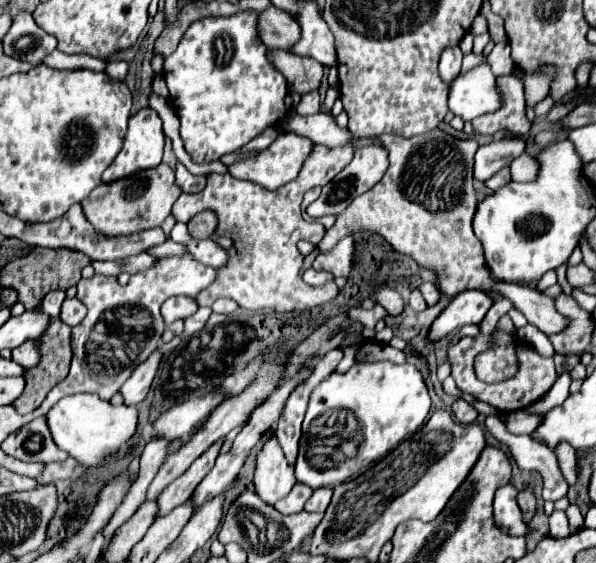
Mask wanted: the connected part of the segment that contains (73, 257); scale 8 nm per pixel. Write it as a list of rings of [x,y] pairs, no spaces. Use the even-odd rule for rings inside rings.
[[[35,247],[29,255],[21,259],[13,259],[7,263],[1,271],[1,285],[11,287],[17,291],[19,301],[25,305],[25,309],[33,309],[39,305],[43,295],[51,289],[69,289],[79,283],[81,279],[81,269],[89,265],[91,259],[85,253],[73,251],[73,249],[45,249],[45,247]]]

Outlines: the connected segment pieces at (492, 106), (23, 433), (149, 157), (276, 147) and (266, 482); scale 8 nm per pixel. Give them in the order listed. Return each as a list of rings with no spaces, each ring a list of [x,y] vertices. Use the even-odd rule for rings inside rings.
[[[487,63],[461,73],[449,85],[449,111],[471,121],[483,113],[497,111],[501,99],[495,89],[495,75]]]
[[[41,415],[21,427],[19,431],[11,433],[3,443],[1,449],[9,453],[11,457],[17,457],[21,461],[65,461],[69,455],[63,453],[49,431],[47,417]]]
[[[149,107],[137,111],[129,119],[129,131],[125,135],[123,149],[103,173],[103,183],[113,183],[137,171],[159,165],[163,157],[163,143],[165,137],[159,115]]]
[[[281,133],[279,139],[273,145],[269,145],[265,151],[261,151],[257,159],[245,159],[245,161],[233,163],[231,175],[237,177],[237,179],[247,179],[247,181],[259,183],[267,189],[279,189],[285,183],[293,181],[301,173],[301,167],[307,161],[307,157],[311,155],[311,149],[313,149],[311,139],[295,135],[295,133]]]
[[[269,435],[261,451],[257,453],[253,483],[257,495],[269,505],[283,499],[289,493],[289,489],[297,483],[293,467],[287,463],[275,435]]]

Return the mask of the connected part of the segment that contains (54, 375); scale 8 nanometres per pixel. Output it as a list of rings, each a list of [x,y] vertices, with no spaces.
[[[55,319],[51,321],[47,333],[41,337],[41,353],[43,353],[43,361],[35,367],[35,369],[27,369],[25,373],[25,391],[21,397],[17,397],[17,401],[13,401],[11,405],[15,407],[17,413],[25,415],[25,413],[31,413],[33,409],[37,409],[41,403],[43,403],[43,397],[47,397],[47,393],[67,377],[69,373],[69,365],[71,365],[71,357],[73,357],[73,351],[71,351],[71,327],[65,325],[63,321]]]

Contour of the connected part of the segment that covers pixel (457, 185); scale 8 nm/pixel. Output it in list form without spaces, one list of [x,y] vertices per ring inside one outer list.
[[[441,127],[409,139],[381,135],[379,141],[389,151],[389,169],[385,177],[367,193],[355,197],[353,203],[341,215],[337,215],[335,225],[327,229],[317,249],[327,253],[345,235],[375,231],[393,249],[413,257],[419,267],[433,271],[445,295],[455,297],[465,289],[499,293],[507,297],[513,307],[519,309],[527,321],[543,333],[553,335],[565,329],[567,319],[555,311],[551,297],[535,287],[495,281],[485,263],[483,247],[471,229],[471,219],[477,207],[473,165],[479,143],[473,139],[457,139],[445,133]]]

